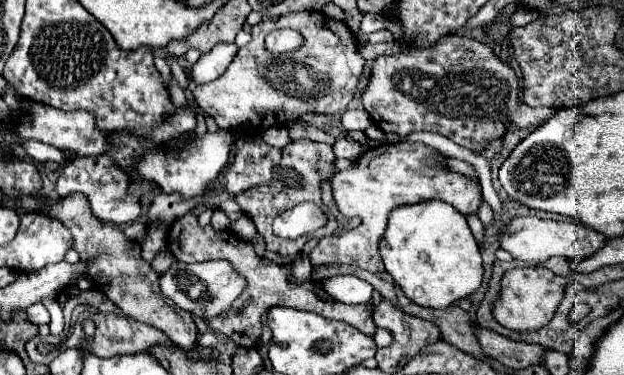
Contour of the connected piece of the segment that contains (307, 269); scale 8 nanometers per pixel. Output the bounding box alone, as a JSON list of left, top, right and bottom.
[292,255,312,283]

